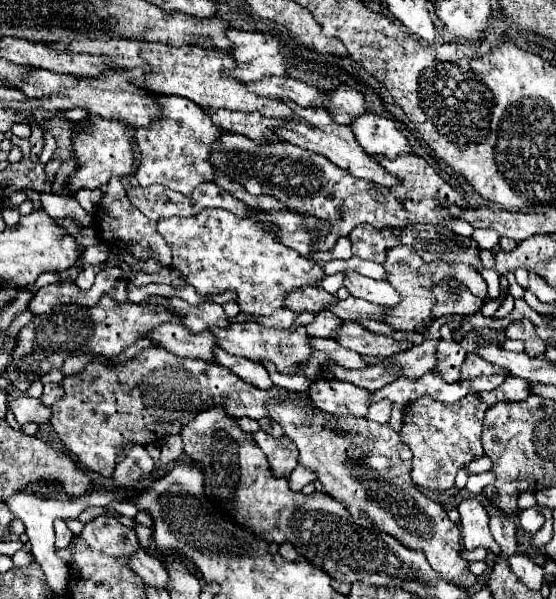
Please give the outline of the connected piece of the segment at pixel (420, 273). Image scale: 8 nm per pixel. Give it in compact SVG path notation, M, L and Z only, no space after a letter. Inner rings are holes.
M407 245L389 249L385 269L387 269L387 281L397 289L397 293L401 293L401 305L395 305L395 307L387 309L387 323L397 331L413 331L415 333L419 325L431 321L433 307L437 305L437 299L433 297L433 287L441 285L441 281L445 281L445 279L457 279L461 285L465 285L483 303L491 301L491 297L487 293L487 283L483 281L483 277L475 269L469 269L467 265L441 265L441 261L427 265Z

